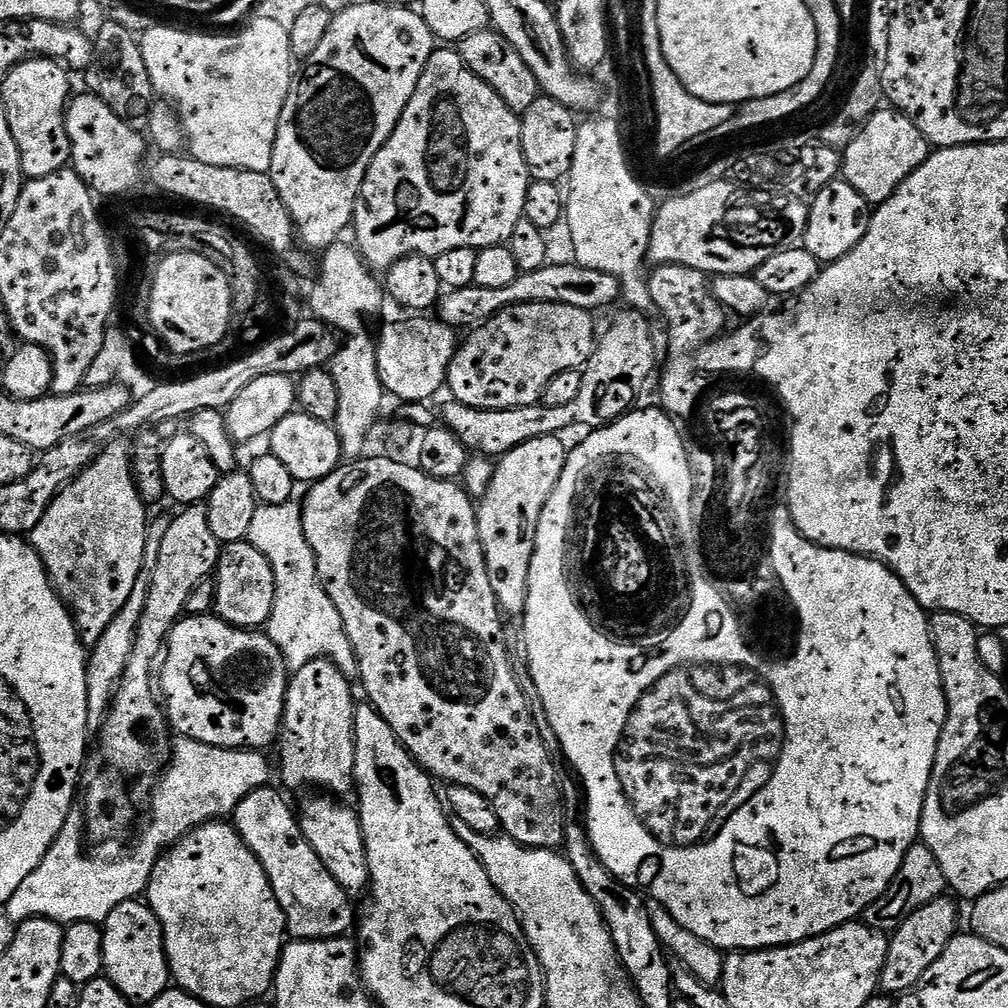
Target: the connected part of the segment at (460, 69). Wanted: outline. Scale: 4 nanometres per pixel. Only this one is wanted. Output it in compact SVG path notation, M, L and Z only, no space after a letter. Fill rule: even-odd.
M448 46L441 47L433 52L426 62L426 70L410 98L398 126L390 134L390 138L382 146L382 150L378 150L378 154L374 154L374 162L370 162L370 170L366 170L366 178L360 187L360 197L356 199L356 215L354 217L356 238L354 238L354 244L368 268L380 274L387 273L388 268L394 266L394 262L407 256L435 258L459 248L479 250L492 248L495 244L504 244L510 238L510 234L514 234L514 226L518 226L518 222L524 219L529 183L528 167L522 150L520 116L514 110L510 110L510 106L506 106L506 102L482 78L478 78L478 74L474 74L474 70L470 70L470 66L466 66L466 62L462 62L459 51Z

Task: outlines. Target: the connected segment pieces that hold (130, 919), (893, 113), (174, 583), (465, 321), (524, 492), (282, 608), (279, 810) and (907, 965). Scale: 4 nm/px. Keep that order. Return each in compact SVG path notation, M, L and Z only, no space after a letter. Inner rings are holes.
M139 899L122 902L106 918L104 929L103 975L118 986L124 997L136 1006L147 1006L170 987L168 955L164 949L164 931L147 903Z
M884 106L866 122L858 138L843 149L842 179L854 186L870 206L879 206L890 199L894 190L898 190L898 186L902 186L902 182L906 182L922 162L926 162L928 155L930 145L922 130L918 130L906 114Z
M189 504L172 516L170 530L166 530L166 538L162 538L158 566L154 566L154 578L136 635L136 645L116 688L116 695L112 697L112 704L99 725L100 752L105 762L124 776L155 777L163 773L172 758L174 740L170 735L168 717L154 687L152 663L156 655L157 660L161 655L162 645L167 641L172 627L185 615L190 594L215 573L220 563L221 547L220 541L214 538L210 530L208 509L204 504Z
M549 262L538 270L521 272L514 278L514 282L510 282L510 286L490 290L487 286L472 283L465 288L451 289L438 305L438 319L452 329L471 330L486 323L494 314L513 308L516 304L561 304L562 306L578 306L578 310L595 313L596 308L604 308L607 304L614 303L615 300L619 301L621 296L620 280L610 274L584 268L575 262L569 262L569 264Z
M559 435L532 438L499 457L490 486L478 500L476 525L490 574L490 590L494 590L501 613L509 612L516 618L523 617L528 597L530 558L534 554L538 518L542 518L542 506L546 506L566 466L569 449L560 440Z
M290 499L282 506L260 504L254 510L254 518L250 522L250 530L246 537L270 562L274 570L276 593L274 594L274 610L270 614L266 631L268 637L282 650L289 669L300 668L311 660L333 660L349 678L359 677L360 663L356 660L354 646L350 646L350 638L344 629L342 614L334 607L334 602L320 585L316 569L316 555L310 550L310 542L306 542L306 534L302 530L301 505Z
M275 786L259 788L258 790L254 790L246 798L242 798L242 802L238 805L234 813L234 827L236 831L240 833L240 837L246 842L248 849L258 858L262 870L266 870L266 878L274 890L274 898L278 898L278 906L282 906L282 910L284 911L284 922L287 935L291 937L292 940L332 940L336 936L343 936L349 931L347 928L350 927L351 924L353 927L354 924L354 916L352 920L352 904L348 901L351 900L349 893L345 892L344 887L332 877L330 870L326 870L322 858L318 858L318 854L314 854L314 846L310 846L310 842L306 842L306 834L300 828L300 821L297 813L294 811L294 808L291 808L291 806L284 801L283 794L285 795L285 793L281 791L279 787L277 788L278 789L276 789Z
M949 895L939 896L934 902L922 906L922 910L914 910L914 914L910 914L910 918L891 933L886 962L880 975L881 993L908 994L919 985L922 974L926 974L926 970L930 970L930 966L945 953L946 946L959 931L955 902Z

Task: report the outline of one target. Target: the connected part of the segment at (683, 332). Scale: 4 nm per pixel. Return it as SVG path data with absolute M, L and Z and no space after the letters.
M661 264L655 269L653 276L647 277L652 307L664 319L668 332L676 336L680 344L701 343L700 332L712 332L708 334L720 334L725 331L725 309L714 298L707 275L693 268L687 268L685 264Z

